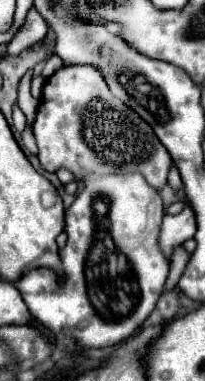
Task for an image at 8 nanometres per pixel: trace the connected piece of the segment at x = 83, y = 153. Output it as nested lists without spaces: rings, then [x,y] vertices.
[[[68,65],[58,69],[52,77],[48,77],[42,101],[38,105],[36,121],[34,121],[34,137],[38,145],[38,159],[46,171],[56,171],[60,167],[70,169],[76,179],[82,179],[86,173],[132,173],[138,171],[146,177],[146,181],[162,189],[166,185],[168,169],[172,165],[172,157],[166,147],[158,141],[152,127],[142,121],[138,113],[126,107],[120,99],[116,99],[102,77],[102,71],[96,65]]]

